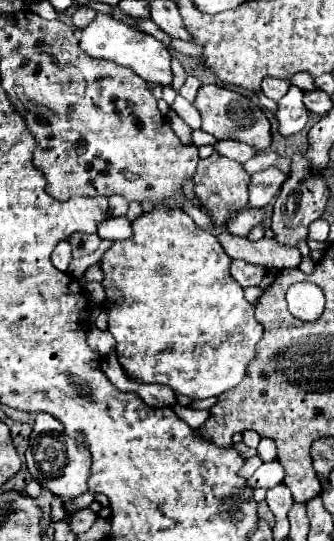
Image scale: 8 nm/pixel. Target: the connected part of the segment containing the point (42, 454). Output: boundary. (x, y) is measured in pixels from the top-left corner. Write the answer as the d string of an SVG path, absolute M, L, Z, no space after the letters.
M47 414L35 416L29 448L25 452L27 468L33 480L41 484L41 488L47 488L51 494L63 500L75 498L87 492L87 480L91 476L91 454L87 454L87 448L77 448L77 446L79 444L75 444L75 440L71 440L69 436L63 436L63 426L59 424L59 420Z

